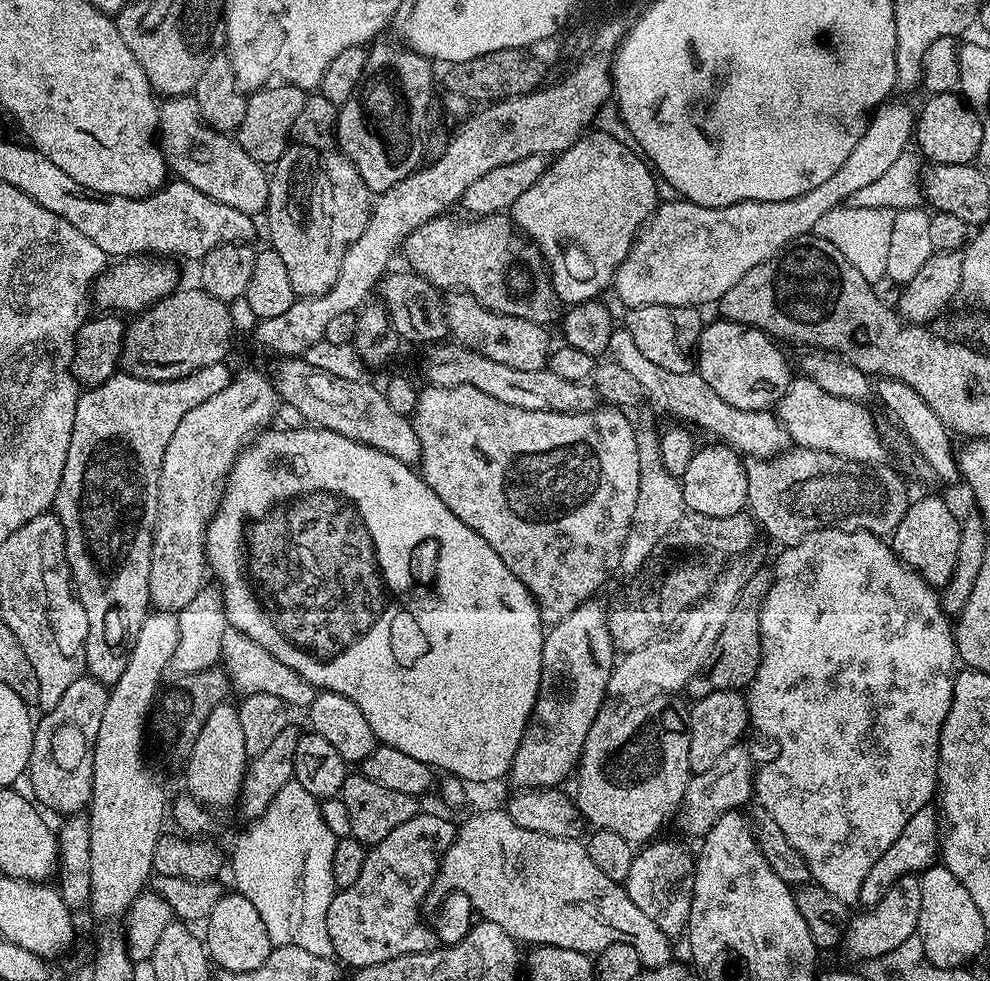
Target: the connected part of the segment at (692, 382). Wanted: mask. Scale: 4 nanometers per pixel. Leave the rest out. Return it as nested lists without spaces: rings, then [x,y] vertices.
[[[627,327],[614,328],[607,355],[639,381],[645,397],[649,401],[652,399],[662,411],[705,428],[710,435],[716,436],[712,438],[727,444],[729,448],[735,448],[745,457],[768,459],[779,456],[791,447],[790,434],[773,411],[738,410],[738,406],[730,406],[730,402],[724,401],[710,387],[710,382],[706,382],[706,378],[700,376],[699,371],[674,374],[674,370],[662,370],[662,366],[650,362],[650,358],[645,358],[642,350],[634,346],[634,338],[630,338]]]

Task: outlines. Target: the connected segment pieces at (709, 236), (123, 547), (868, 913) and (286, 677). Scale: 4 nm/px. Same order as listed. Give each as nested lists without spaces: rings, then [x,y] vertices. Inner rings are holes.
[[[885,102],[872,113],[868,122],[866,134],[858,138],[858,146],[850,153],[850,158],[842,162],[838,174],[826,178],[822,186],[810,190],[793,200],[747,200],[741,204],[731,204],[721,208],[707,208],[701,204],[695,204],[683,198],[671,198],[659,205],[655,213],[648,220],[647,224],[640,229],[640,234],[632,244],[630,254],[625,258],[622,266],[616,271],[614,289],[616,296],[628,308],[637,308],[647,304],[661,304],[662,306],[705,306],[704,304],[715,305],[746,274],[746,270],[754,270],[767,260],[775,260],[776,256],[785,246],[794,240],[800,240],[803,236],[813,231],[815,223],[822,214],[828,210],[851,201],[862,186],[882,178],[886,170],[894,164],[902,153],[909,147],[914,136],[917,113],[912,112],[908,104],[900,102]]]
[[[227,363],[206,366],[197,372],[183,376],[181,380],[143,380],[137,376],[117,374],[110,377],[104,384],[97,384],[81,391],[80,401],[74,410],[74,430],[70,434],[70,450],[66,450],[66,470],[62,470],[62,482],[58,486],[58,494],[54,505],[54,514],[62,522],[62,530],[66,534],[66,558],[72,571],[72,583],[76,596],[82,602],[82,610],[86,610],[88,633],[84,643],[84,667],[87,675],[101,680],[106,686],[111,686],[122,678],[126,664],[132,653],[134,642],[138,638],[138,630],[142,630],[142,622],[150,615],[150,558],[152,557],[152,535],[156,529],[158,514],[158,482],[162,478],[162,458],[166,454],[166,446],[170,446],[170,438],[174,438],[174,430],[178,430],[178,422],[186,418],[194,406],[206,402],[214,394],[226,390],[230,386],[234,372],[228,369]]]
[[[919,875],[903,876],[872,908],[861,911],[861,916],[853,915],[844,931],[842,948],[845,948],[858,962],[865,962],[889,954],[896,946],[911,936],[917,935],[918,914],[922,914],[922,886]]]
[[[229,626],[222,636],[220,658],[222,667],[228,674],[229,685],[235,691],[237,688],[241,697],[250,694],[274,694],[274,698],[282,698],[282,702],[292,710],[306,710],[314,702],[318,690],[313,684],[290,670],[290,666],[282,666],[282,662],[278,662],[278,658],[274,658],[270,650],[258,646],[254,638],[242,634],[237,628]]]

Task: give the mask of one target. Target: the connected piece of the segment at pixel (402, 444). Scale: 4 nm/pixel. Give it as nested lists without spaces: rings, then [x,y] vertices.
[[[304,358],[277,359],[276,369],[271,369],[270,379],[276,385],[276,393],[300,416],[305,416],[312,426],[330,428],[351,440],[374,446],[403,464],[420,463],[420,443],[416,427],[409,417],[397,414],[386,402],[383,391],[363,379],[338,378],[338,374],[326,374],[310,366]]]

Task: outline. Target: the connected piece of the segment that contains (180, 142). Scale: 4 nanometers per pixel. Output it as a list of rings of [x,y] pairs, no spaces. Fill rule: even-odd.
[[[191,95],[169,96],[159,109],[158,143],[179,179],[226,206],[234,206],[234,210],[257,214],[267,209],[270,176],[265,165],[254,162],[229,133],[208,127]]]

